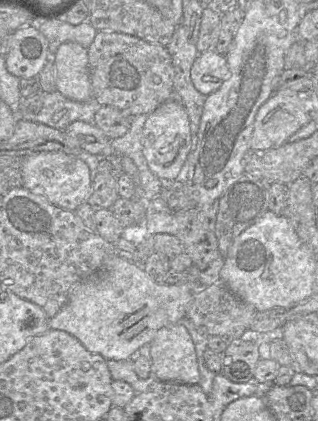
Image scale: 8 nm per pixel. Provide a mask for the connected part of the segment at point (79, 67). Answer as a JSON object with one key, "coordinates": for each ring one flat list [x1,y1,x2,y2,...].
{"coordinates":[[66,42,52,55,56,90,66,98,85,102,93,97,88,52,76,42]]}

